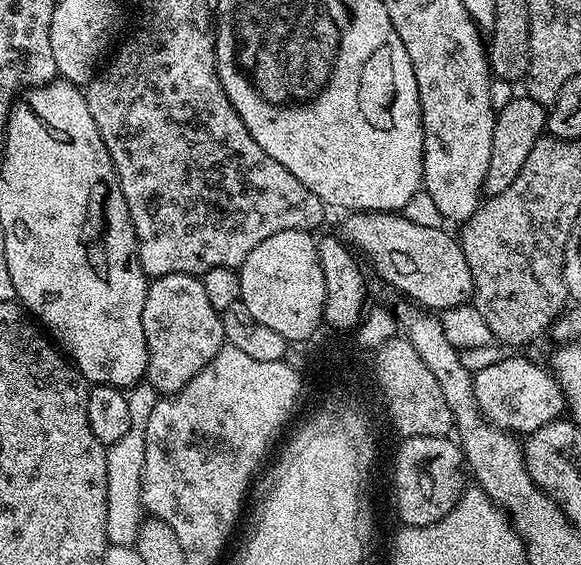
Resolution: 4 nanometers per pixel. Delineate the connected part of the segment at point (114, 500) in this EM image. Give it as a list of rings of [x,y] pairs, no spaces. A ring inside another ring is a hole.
[[[139,384],[126,394],[129,403],[130,430],[116,444],[107,445],[106,458],[106,534],[109,545],[135,545],[142,523],[142,470],[146,462],[146,421],[160,399],[159,393],[149,384]]]

